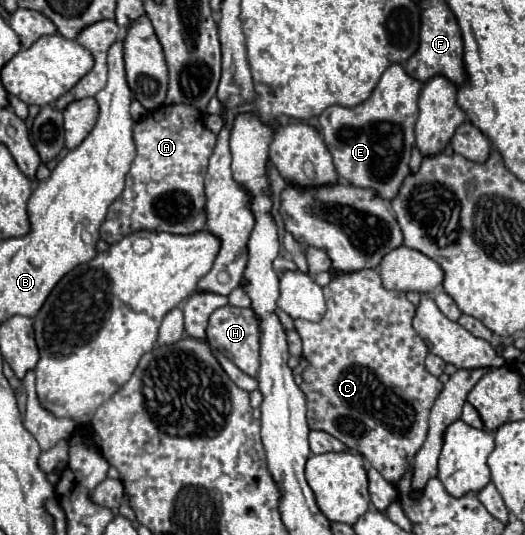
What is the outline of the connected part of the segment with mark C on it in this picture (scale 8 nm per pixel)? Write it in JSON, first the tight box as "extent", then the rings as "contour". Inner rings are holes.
{"extent":[294,269,442,485],"contour":[[[374,269],[338,275],[324,287],[324,297],[328,311],[322,321],[294,321],[304,345],[302,355],[310,361],[302,373],[304,381],[300,385],[308,401],[308,425],[314,431],[326,431],[336,437],[350,451],[358,451],[388,483],[396,485],[426,441],[430,407],[442,391],[438,377],[430,375],[424,367],[428,347],[412,327],[416,307],[406,299],[404,291],[384,289]]]}

